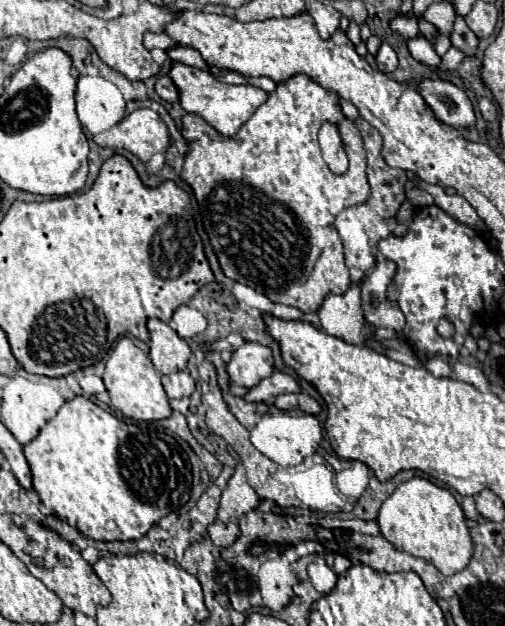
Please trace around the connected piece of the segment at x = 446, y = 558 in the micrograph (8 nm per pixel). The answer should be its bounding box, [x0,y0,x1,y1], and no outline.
[378,478,474,576]

